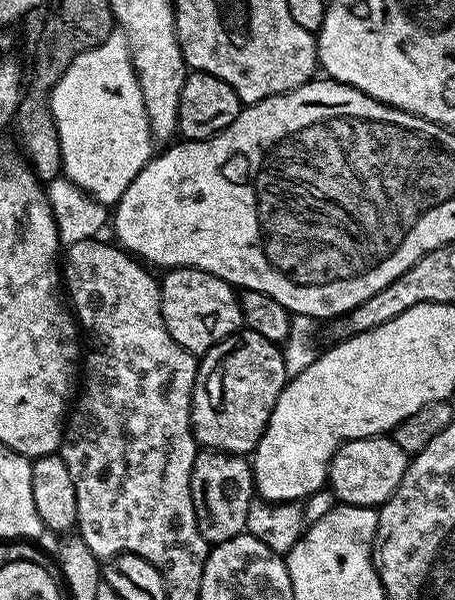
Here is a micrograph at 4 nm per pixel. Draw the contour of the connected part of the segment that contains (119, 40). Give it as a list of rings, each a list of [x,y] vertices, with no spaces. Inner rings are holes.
[[[115,28],[104,44],[76,56],[48,97],[58,129],[62,174],[107,208],[113,207],[156,150],[125,34]]]

